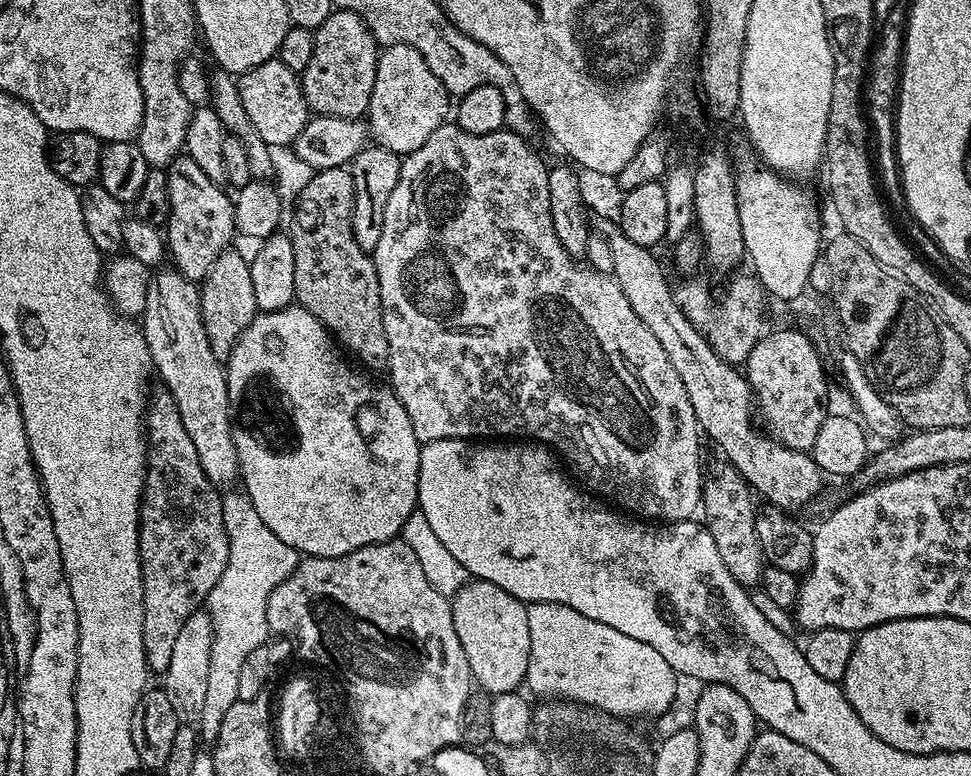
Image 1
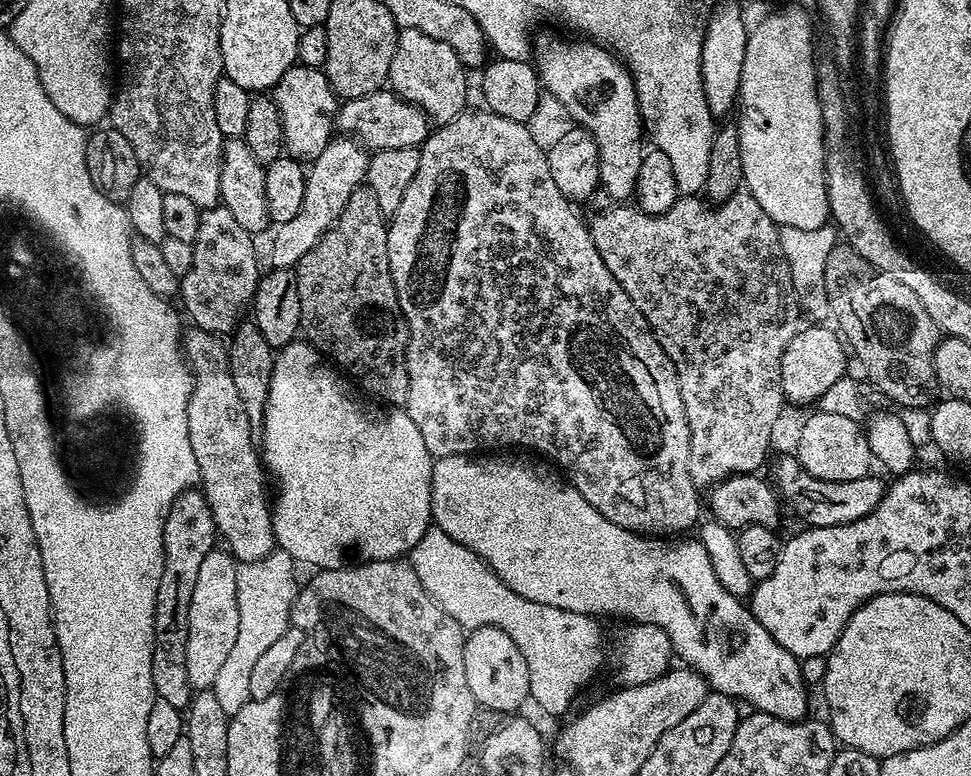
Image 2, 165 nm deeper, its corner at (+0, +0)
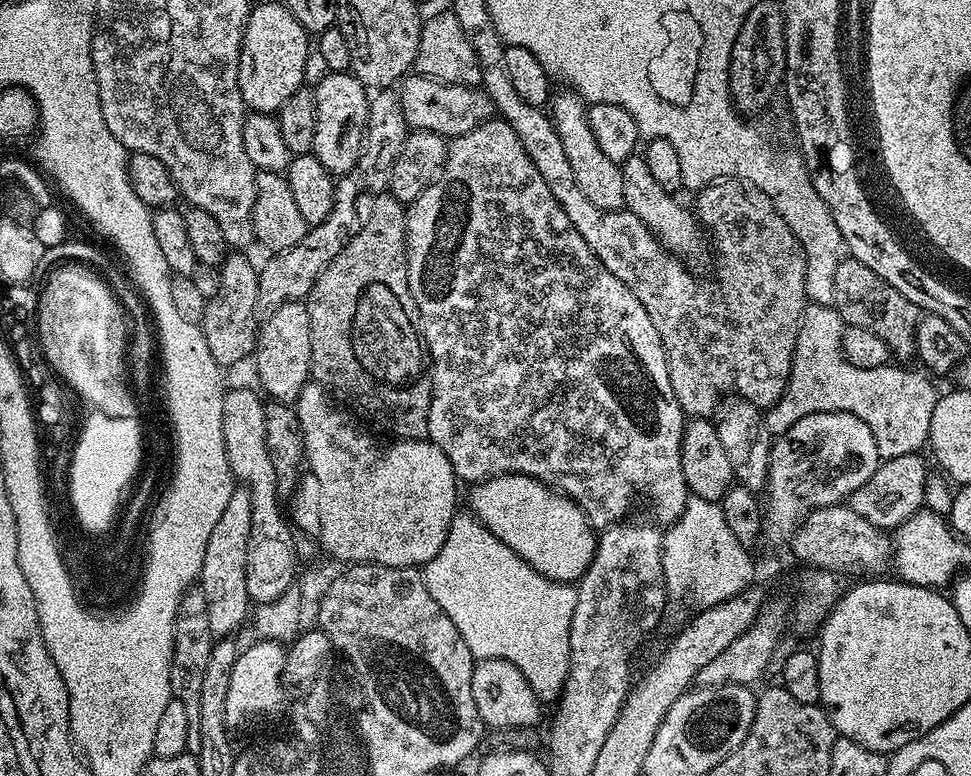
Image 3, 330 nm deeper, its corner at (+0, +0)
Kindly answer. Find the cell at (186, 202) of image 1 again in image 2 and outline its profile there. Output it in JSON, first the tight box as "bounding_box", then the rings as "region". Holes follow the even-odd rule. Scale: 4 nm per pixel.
{"bounding_box":[178,206,261,334],"region":[[[223,206],[206,208],[201,211],[198,222],[198,234],[192,241],[192,265],[188,273],[178,280],[178,300],[184,303],[191,323],[203,332],[213,334],[231,334],[236,331],[240,315],[245,315],[246,309],[251,305],[252,295],[256,293],[256,283],[261,273],[256,272],[256,248],[252,245],[253,233],[248,232]]]}

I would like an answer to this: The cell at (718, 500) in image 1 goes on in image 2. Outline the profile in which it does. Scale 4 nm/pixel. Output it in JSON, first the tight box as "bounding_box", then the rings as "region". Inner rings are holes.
{"bounding_box":[587,190,802,490],"region":[[[741,190],[731,196],[724,204],[713,206],[699,195],[681,196],[666,210],[666,214],[646,214],[635,206],[609,206],[595,213],[593,220],[587,221],[588,233],[602,258],[606,270],[614,274],[618,286],[626,290],[630,302],[638,306],[642,318],[652,327],[652,333],[658,338],[662,350],[670,358],[676,371],[678,386],[682,394],[682,406],[686,410],[686,422],[690,426],[690,478],[697,489],[708,490],[714,484],[721,484],[737,474],[748,474],[760,470],[768,456],[768,447],[772,444],[772,435],[776,432],[776,423],[786,409],[784,391],[782,390],[782,354],[790,346],[790,338],[802,327],[800,303],[794,294],[794,282],[790,278],[790,266],[786,254],[782,254],[780,245],[780,228],[747,190]]]}

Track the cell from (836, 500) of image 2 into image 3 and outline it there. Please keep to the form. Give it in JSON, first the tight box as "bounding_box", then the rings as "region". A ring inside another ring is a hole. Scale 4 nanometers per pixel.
{"bounding_box":[846,452,928,530],"region":[[[911,452],[898,458],[883,461],[858,490],[848,497],[846,503],[854,510],[854,514],[866,518],[870,526],[878,526],[885,530],[895,530],[906,518],[925,507],[924,495],[928,492],[928,464],[923,455]]]}

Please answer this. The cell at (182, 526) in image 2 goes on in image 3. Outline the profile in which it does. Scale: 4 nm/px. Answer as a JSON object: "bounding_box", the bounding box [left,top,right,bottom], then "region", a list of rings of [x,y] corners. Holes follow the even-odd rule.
{"bounding_box":[170,586,214,754],"region":[[[193,586],[178,602],[178,614],[174,618],[174,658],[170,668],[172,698],[182,702],[182,706],[186,706],[186,714],[192,731],[188,739],[188,751],[193,754],[199,753],[202,746],[202,738],[198,732],[198,705],[202,699],[202,678],[212,653],[213,643],[214,637],[210,630],[210,610],[206,602],[206,594],[199,586]]]}

